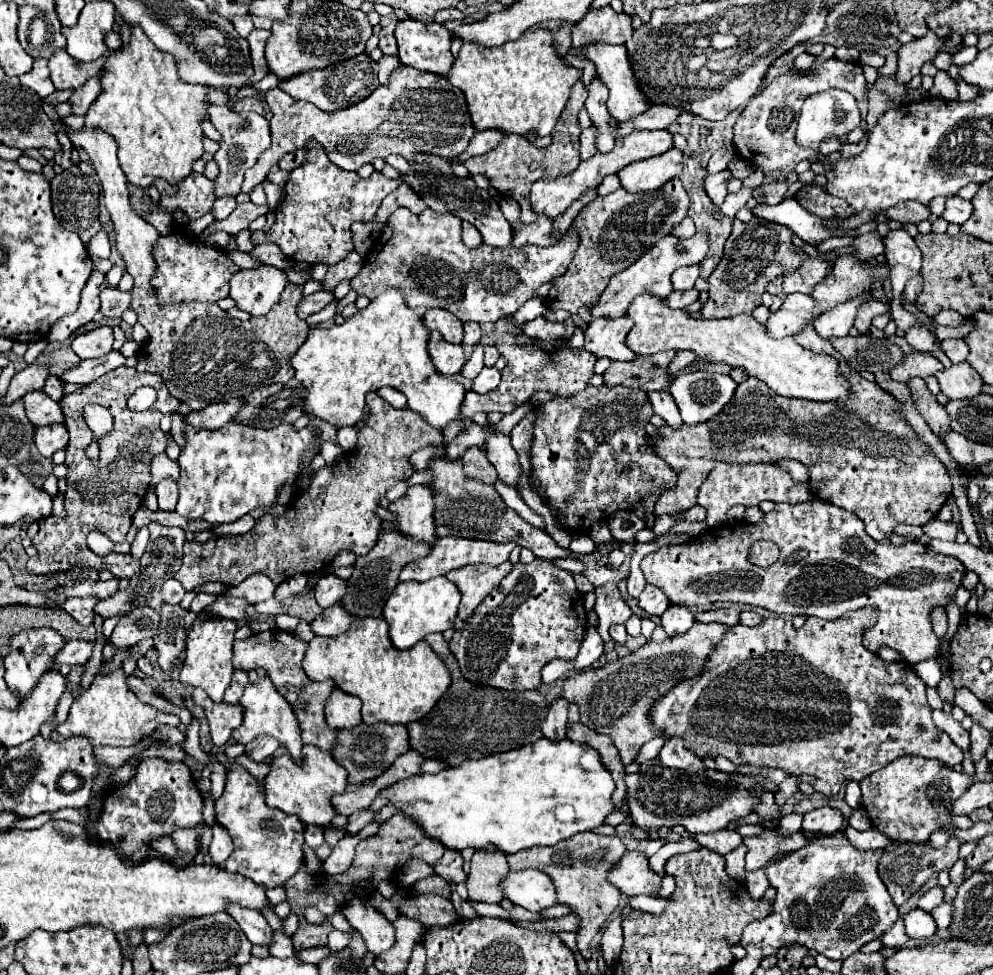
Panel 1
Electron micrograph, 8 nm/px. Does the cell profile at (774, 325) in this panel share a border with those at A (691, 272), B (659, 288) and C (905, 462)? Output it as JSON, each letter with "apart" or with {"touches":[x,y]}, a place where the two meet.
{"A":"apart","B":"apart","C":{"touches":[803,329]}}

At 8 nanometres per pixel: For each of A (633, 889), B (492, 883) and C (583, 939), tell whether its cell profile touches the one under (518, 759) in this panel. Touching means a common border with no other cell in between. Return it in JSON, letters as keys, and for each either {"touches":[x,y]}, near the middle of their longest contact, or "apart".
{"A":"apart","B":{"touches":[500,850]},"C":{"touches":[569,838]}}

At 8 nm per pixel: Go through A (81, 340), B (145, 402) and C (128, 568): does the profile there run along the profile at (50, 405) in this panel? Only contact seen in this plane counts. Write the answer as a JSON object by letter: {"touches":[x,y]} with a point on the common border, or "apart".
{"A":"apart","B":"apart","C":{"touches":[62,412]}}

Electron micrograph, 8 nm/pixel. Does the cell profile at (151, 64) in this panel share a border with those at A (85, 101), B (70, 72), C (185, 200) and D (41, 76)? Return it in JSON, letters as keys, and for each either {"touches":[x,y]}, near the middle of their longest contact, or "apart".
{"A":{"touches":[98,96]},"B":{"touches":[108,58]},"C":{"touches":[182,179]},"D":"apart"}

